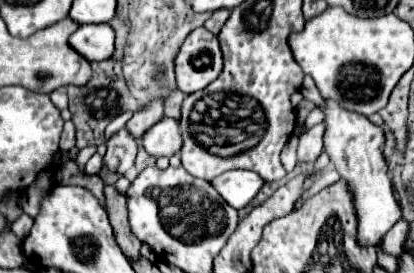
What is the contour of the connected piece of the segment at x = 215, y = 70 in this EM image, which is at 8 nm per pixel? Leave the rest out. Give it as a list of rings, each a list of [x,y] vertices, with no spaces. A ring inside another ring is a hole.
[[[205,28],[193,30],[185,38],[175,58],[179,90],[187,94],[203,90],[221,74],[221,70],[223,70],[223,54],[217,36],[207,32]]]

